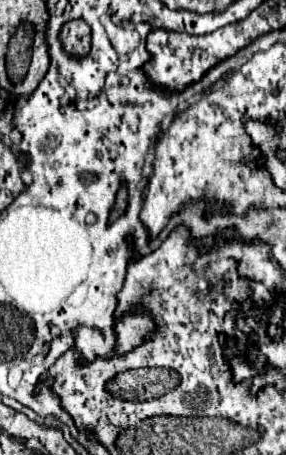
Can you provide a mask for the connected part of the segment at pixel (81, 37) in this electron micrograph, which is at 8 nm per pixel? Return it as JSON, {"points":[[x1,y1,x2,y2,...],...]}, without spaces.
{"points":[[72,20,64,24,60,42,70,54,86,56,90,50,90,26,84,20]]}

